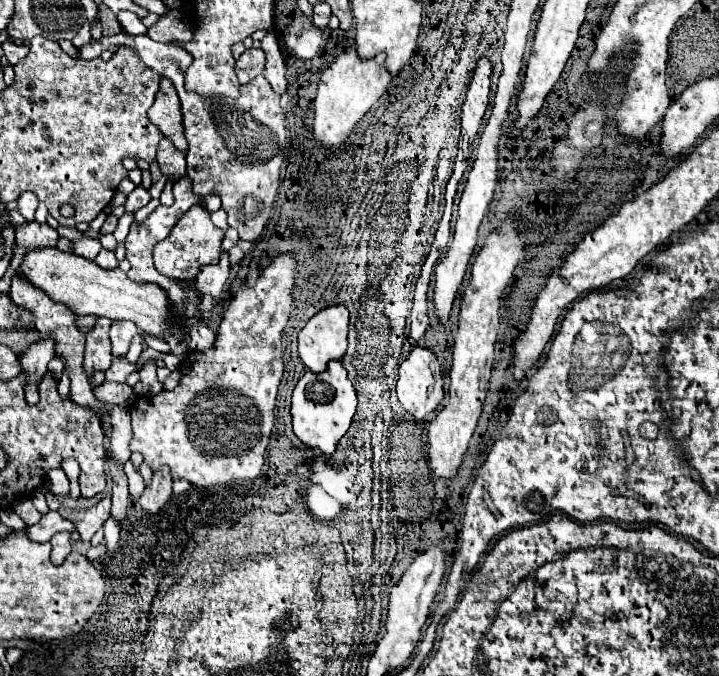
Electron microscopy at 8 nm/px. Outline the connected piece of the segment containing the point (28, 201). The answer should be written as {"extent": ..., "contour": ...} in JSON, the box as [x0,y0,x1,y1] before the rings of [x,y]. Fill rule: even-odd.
{"extent":[17,191,39,221],"contour":[[[29,191],[23,192],[19,196],[17,203],[19,203],[19,213],[28,221],[33,221],[36,209],[39,205],[37,196]]]}

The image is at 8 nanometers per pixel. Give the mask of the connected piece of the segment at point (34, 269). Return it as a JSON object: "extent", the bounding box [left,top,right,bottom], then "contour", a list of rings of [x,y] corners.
{"extent":[19,249,177,337],"contour":[[[35,249],[31,251],[25,259],[23,265],[19,267],[21,273],[39,289],[43,289],[53,301],[57,303],[65,303],[75,315],[97,315],[97,317],[109,317],[109,319],[129,319],[137,325],[137,329],[141,333],[151,333],[157,337],[177,337],[177,331],[173,331],[173,327],[165,327],[165,311],[169,311],[169,301],[165,299],[165,291],[161,291],[161,287],[153,285],[153,283],[137,283],[131,281],[121,269],[101,269],[95,261],[89,261],[85,257],[73,255],[73,253],[65,253],[59,249]]]}

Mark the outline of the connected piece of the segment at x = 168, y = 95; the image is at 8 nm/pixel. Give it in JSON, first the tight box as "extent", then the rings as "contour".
{"extent":[149,77,187,151],"contour":[[[161,77],[159,91],[155,95],[155,103],[149,109],[149,119],[153,125],[159,127],[159,131],[163,131],[163,135],[167,139],[171,139],[175,143],[177,149],[183,149],[183,151],[187,149],[179,97],[177,97],[173,83],[165,77]]]}

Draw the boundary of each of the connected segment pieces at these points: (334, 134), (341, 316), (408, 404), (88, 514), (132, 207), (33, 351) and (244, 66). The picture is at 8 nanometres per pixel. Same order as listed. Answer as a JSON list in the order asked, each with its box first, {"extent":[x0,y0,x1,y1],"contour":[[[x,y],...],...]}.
[{"extent":[313,47,391,147],"contour":[[[351,47],[339,57],[335,57],[335,61],[323,71],[317,89],[315,127],[313,127],[315,139],[325,147],[345,143],[353,127],[385,93],[389,83],[391,83],[391,75],[385,67],[385,55],[375,55],[373,59],[361,59],[355,47]]]},{"extent":[299,305,349,373],"contour":[[[343,305],[315,313],[299,331],[299,357],[313,373],[325,371],[331,359],[341,359],[347,351],[349,311]]]},{"extent":[397,347,443,421],"contour":[[[415,347],[399,367],[397,399],[401,407],[415,421],[423,421],[439,407],[443,395],[441,365],[435,353],[425,347]]]},{"extent":[59,497,111,541],"contour":[[[111,497],[101,499],[97,505],[93,505],[87,511],[77,511],[77,509],[67,509],[67,503],[59,505],[59,515],[63,519],[69,519],[75,525],[75,531],[79,533],[81,541],[89,541],[99,527],[103,527],[105,519],[109,517],[111,511]]]},{"extent":[125,185,151,211],"contour":[[[137,185],[137,187],[133,189],[133,193],[127,197],[125,211],[137,211],[137,209],[145,207],[149,201],[151,201],[151,195],[149,195],[149,191],[147,191],[143,185]]]},{"extent":[21,339,53,405],"contour":[[[43,339],[21,355],[21,369],[25,371],[25,399],[29,405],[39,401],[39,383],[47,373],[47,363],[53,359],[53,345]]]},{"extent":[235,49,265,83],"contour":[[[247,49],[237,61],[235,61],[235,73],[239,83],[249,83],[257,75],[261,75],[265,69],[265,53],[261,49]]]}]

